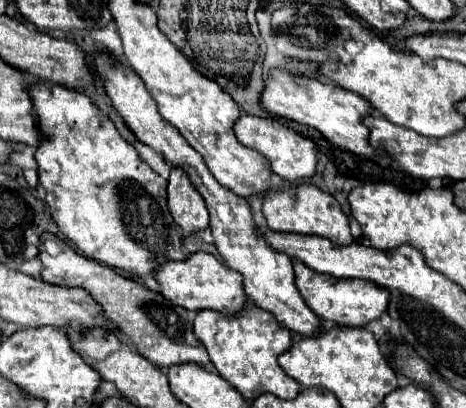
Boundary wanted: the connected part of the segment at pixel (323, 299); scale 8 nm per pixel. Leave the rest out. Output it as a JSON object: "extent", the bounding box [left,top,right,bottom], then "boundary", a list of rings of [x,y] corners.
{"extent":[293,261,389,327],"boundary":[[[293,261],[295,265],[295,283],[301,291],[305,303],[327,323],[339,323],[347,327],[363,327],[373,319],[379,319],[389,305],[389,291],[379,285],[373,285],[365,279],[333,279],[329,275],[317,273],[303,263]]]}

